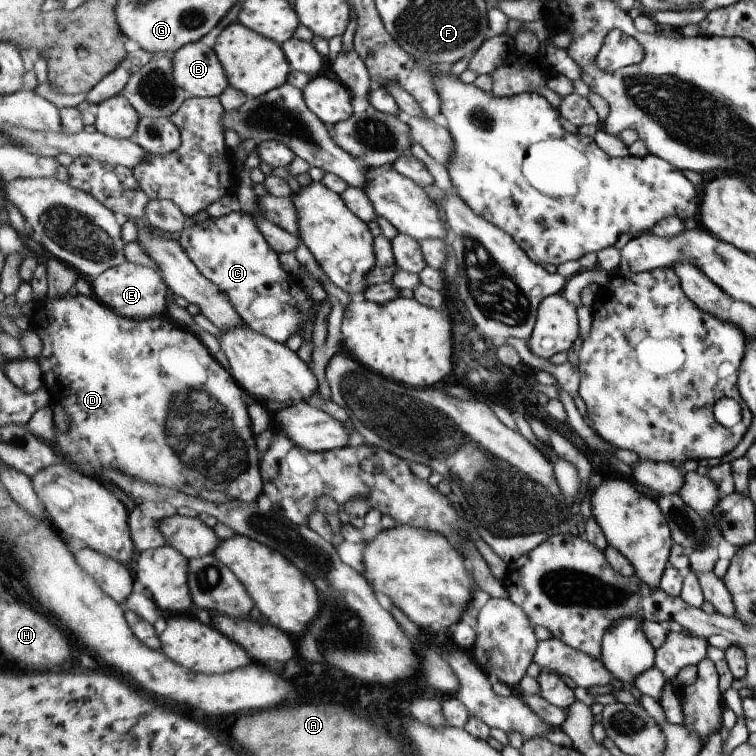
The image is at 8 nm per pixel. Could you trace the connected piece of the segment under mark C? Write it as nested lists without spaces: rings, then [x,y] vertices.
[[[240,210],[221,218],[209,217],[204,222],[187,226],[183,230],[179,242],[184,246],[200,272],[228,296],[241,319],[253,331],[263,333],[264,336],[276,342],[286,343],[295,334],[301,335],[307,322],[312,321],[314,326],[315,321],[318,320],[323,301],[315,302],[309,294],[305,294],[305,290],[303,290],[303,286],[299,286],[298,280],[283,270],[283,266],[279,262],[279,253],[271,248],[249,214]]]

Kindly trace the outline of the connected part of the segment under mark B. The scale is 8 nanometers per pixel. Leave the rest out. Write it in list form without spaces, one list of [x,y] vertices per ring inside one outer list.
[[[203,42],[181,48],[175,52],[173,62],[176,84],[191,97],[220,98],[231,86],[215,49]]]

